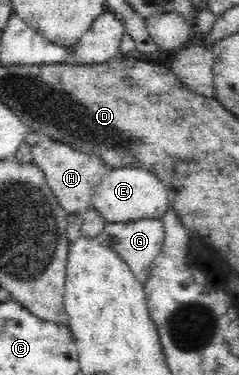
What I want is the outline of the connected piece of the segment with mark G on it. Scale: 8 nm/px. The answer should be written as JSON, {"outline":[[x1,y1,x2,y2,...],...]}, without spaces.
{"outline":[[162,217,141,218,126,222,107,222,98,240,112,248,130,265,142,284,150,274,154,259,164,246]]}

